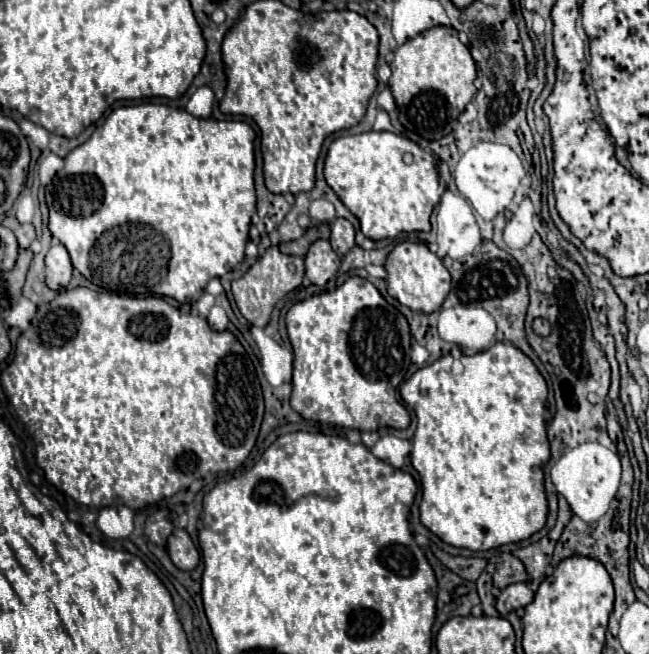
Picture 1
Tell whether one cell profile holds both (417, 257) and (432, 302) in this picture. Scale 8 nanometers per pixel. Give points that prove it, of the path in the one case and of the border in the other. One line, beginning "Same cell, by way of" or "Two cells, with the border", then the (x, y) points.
Same cell, by way of (426, 280)

